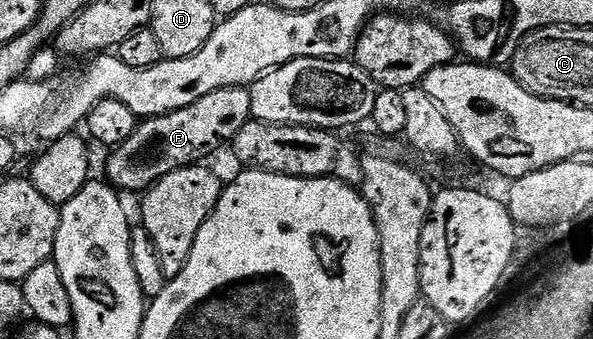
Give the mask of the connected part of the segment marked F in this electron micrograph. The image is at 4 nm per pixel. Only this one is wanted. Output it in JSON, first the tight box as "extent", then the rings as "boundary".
{"extent":[105,87,251,193],"boundary":[[[248,87],[215,90],[215,94],[207,94],[207,98],[199,98],[199,102],[183,106],[183,110],[142,119],[135,134],[131,134],[127,142],[108,153],[109,161],[105,164],[108,183],[122,193],[144,193],[167,174],[196,165],[216,148],[224,144],[226,147],[250,119],[251,98]]]}

